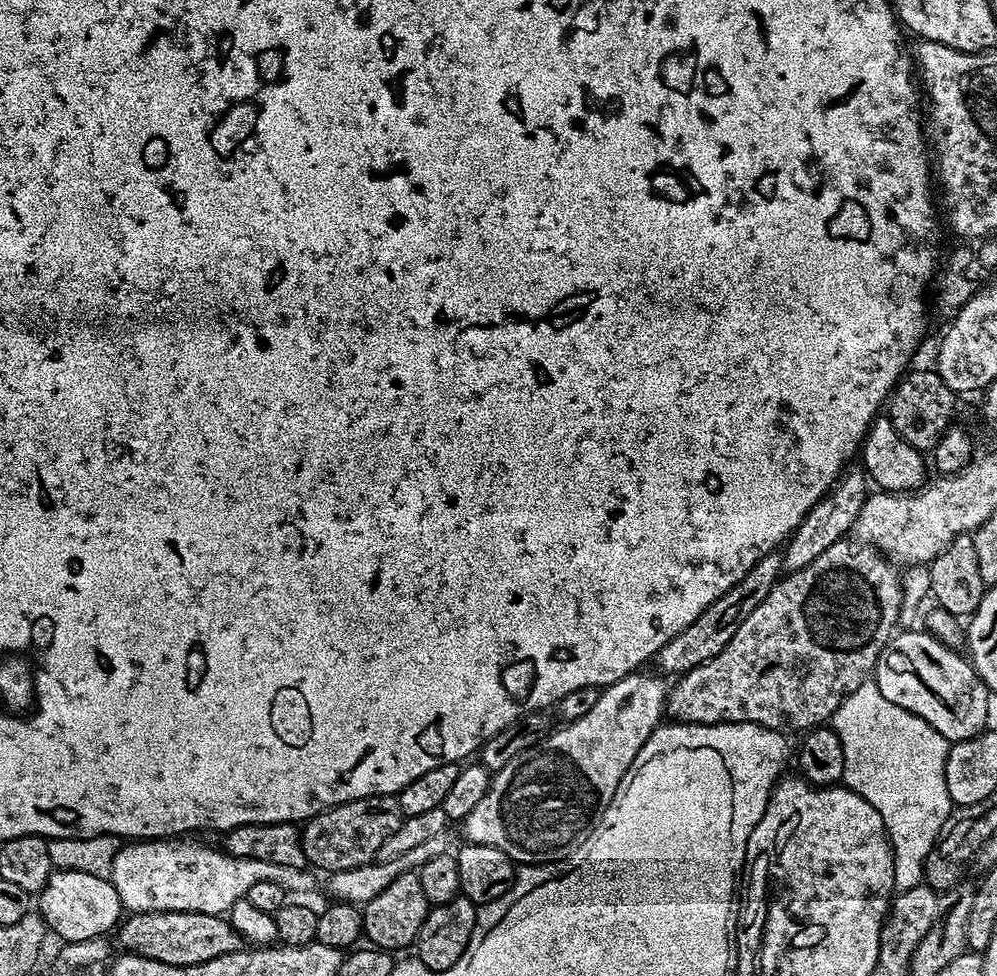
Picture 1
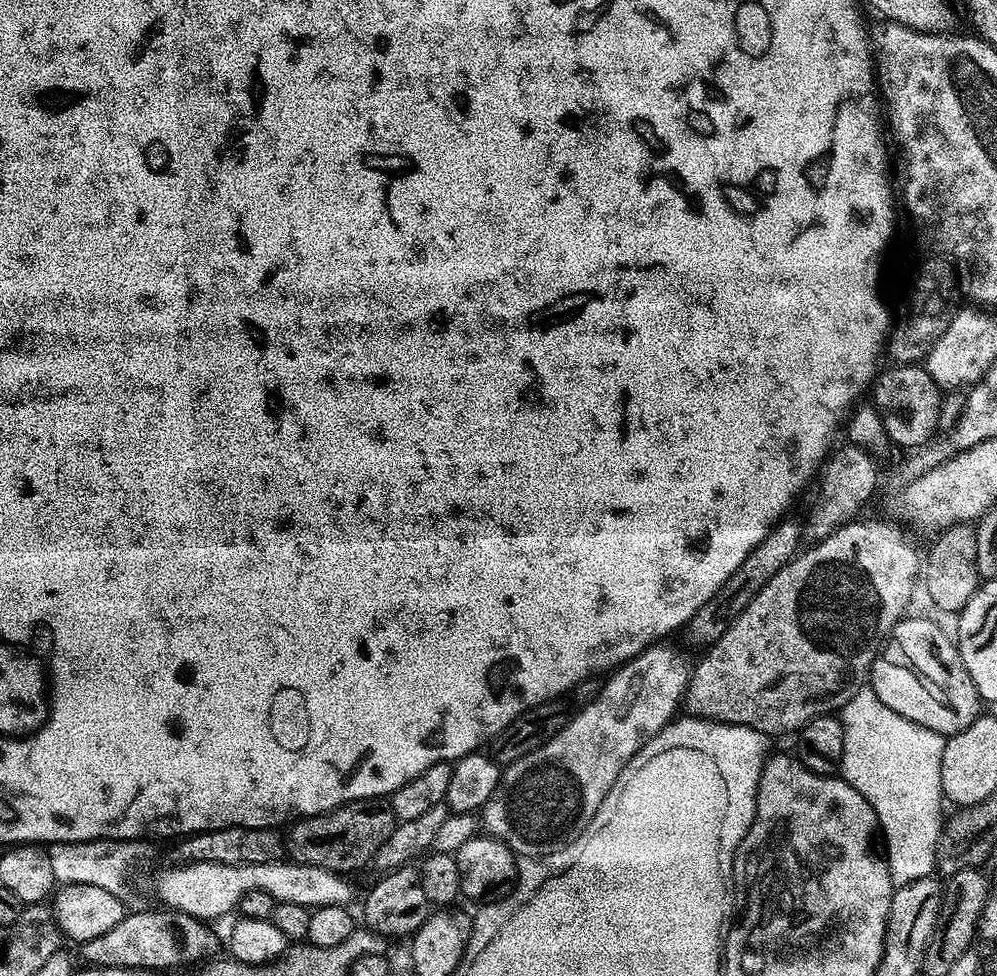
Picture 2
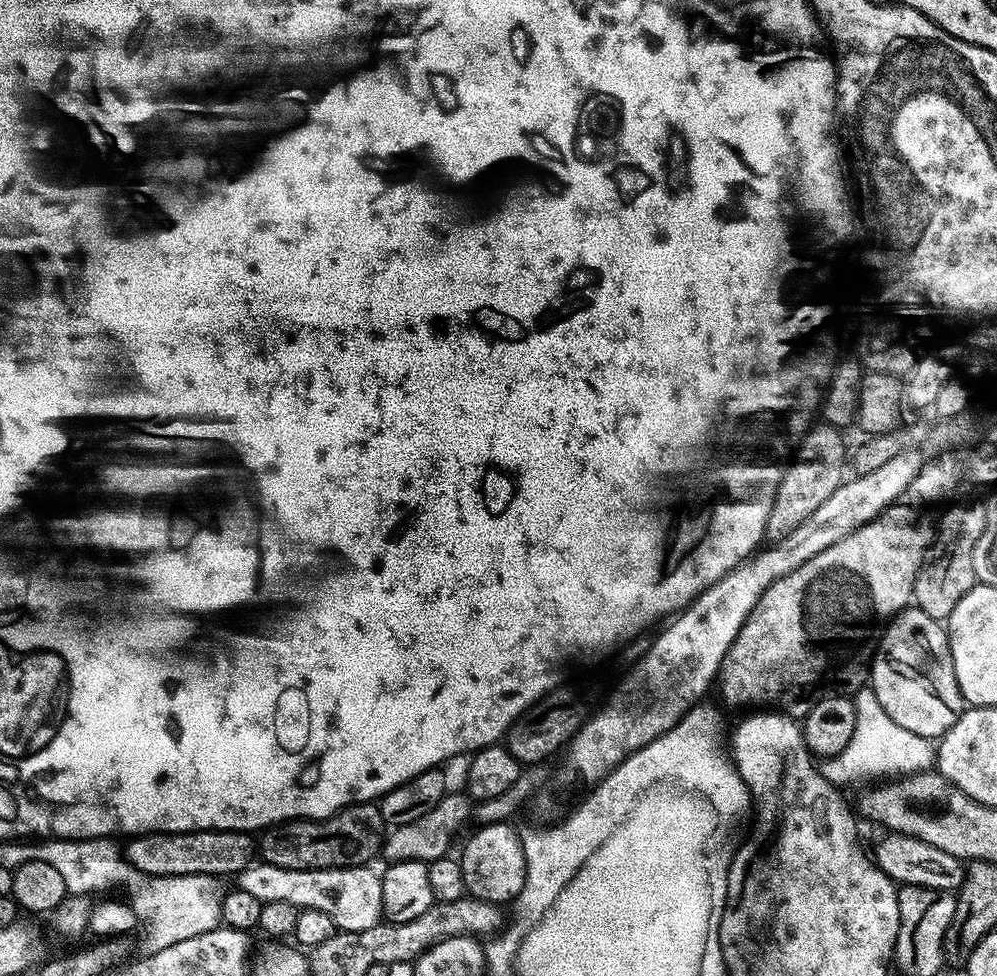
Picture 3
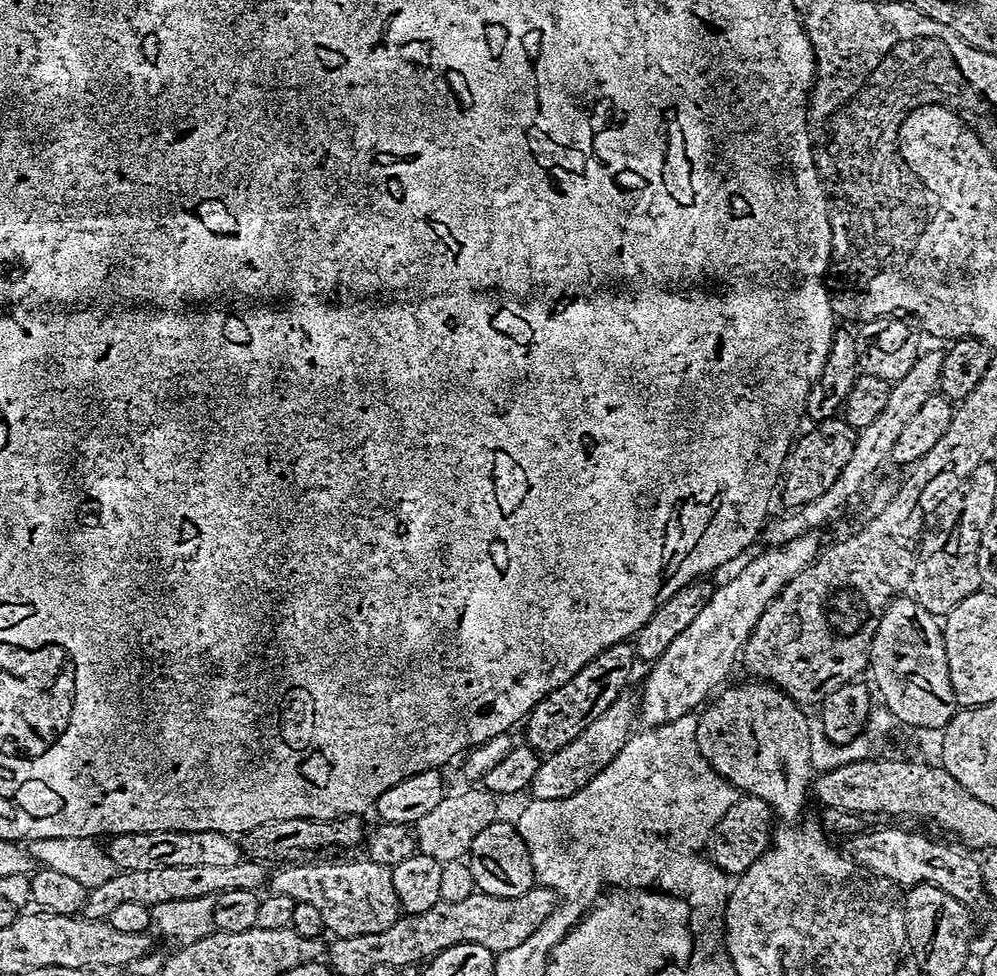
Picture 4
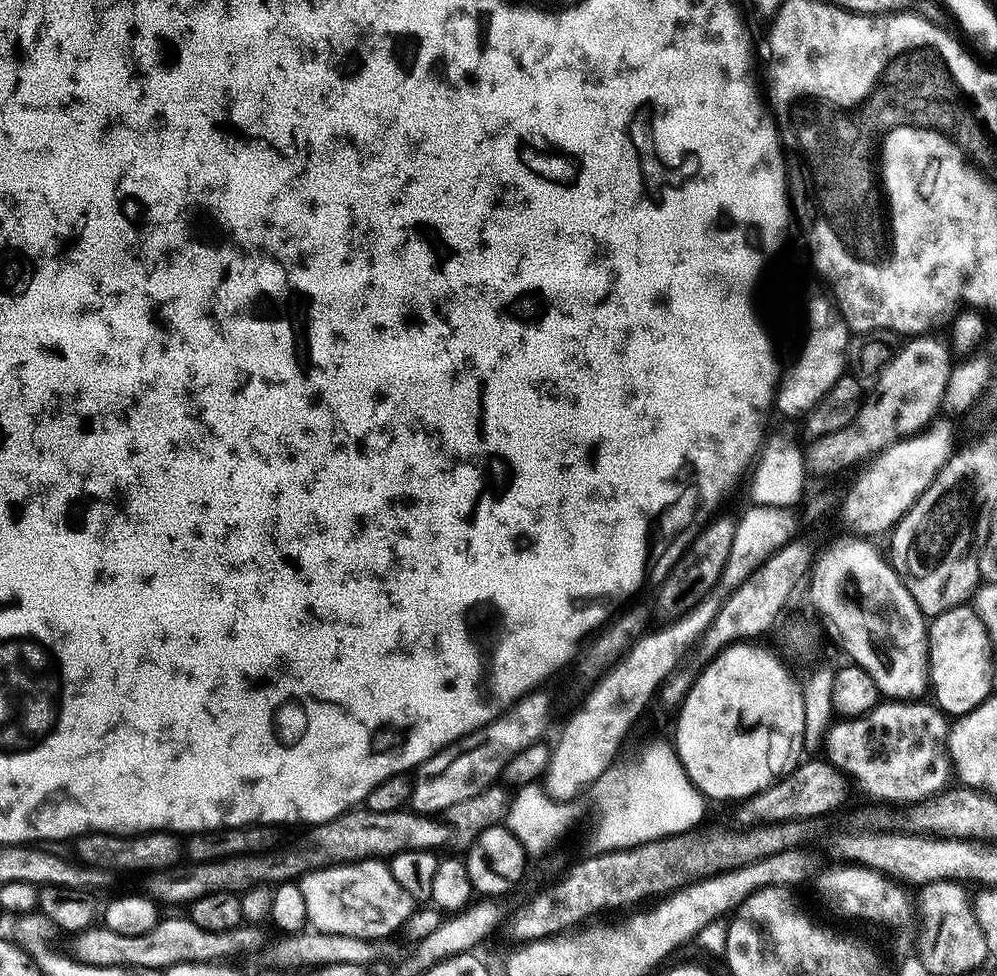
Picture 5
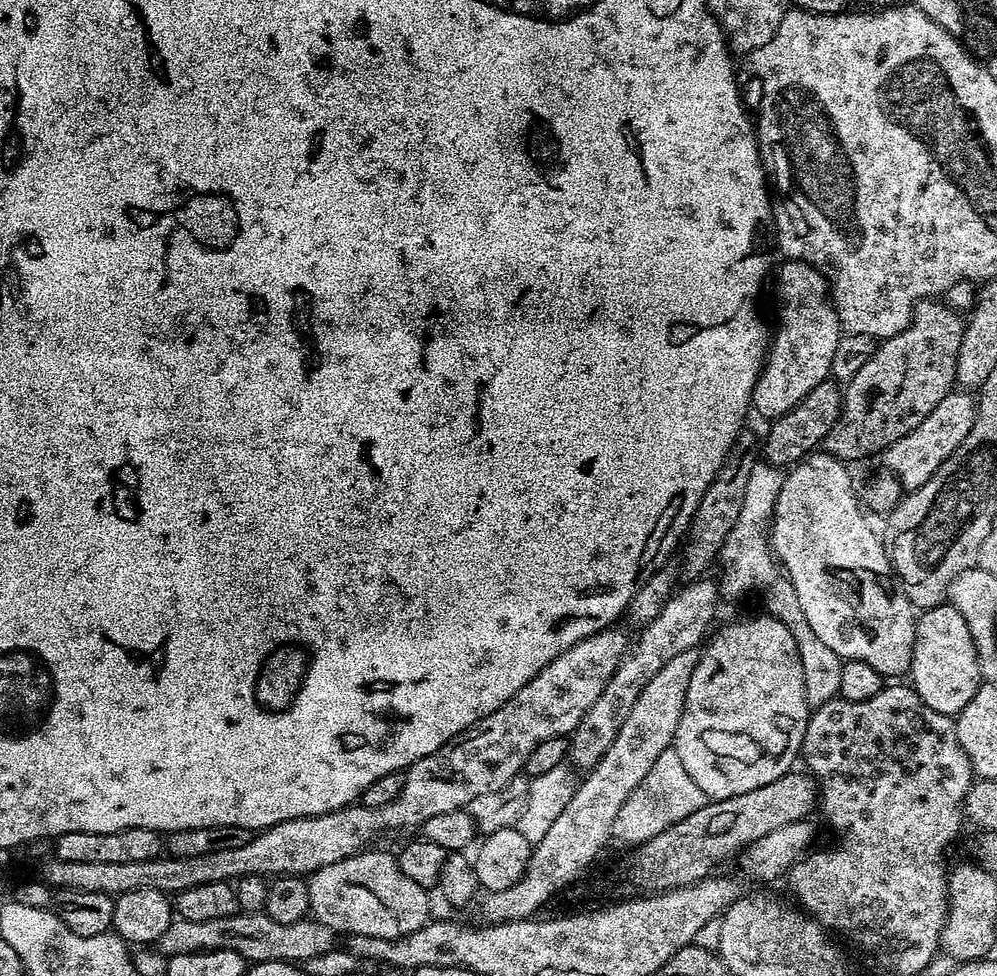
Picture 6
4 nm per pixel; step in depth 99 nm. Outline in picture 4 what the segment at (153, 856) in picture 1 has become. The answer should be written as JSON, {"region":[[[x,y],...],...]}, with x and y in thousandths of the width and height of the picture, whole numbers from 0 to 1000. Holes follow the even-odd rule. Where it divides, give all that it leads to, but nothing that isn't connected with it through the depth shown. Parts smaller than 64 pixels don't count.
{"region":[[[362,879],[350,885],[301,885],[293,883],[281,887],[272,894],[273,914],[287,916],[299,926],[316,928],[323,936],[326,952],[334,960],[354,959],[355,957],[375,957],[387,953],[403,936],[399,916],[395,916],[393,890],[388,885],[376,885]]]}

